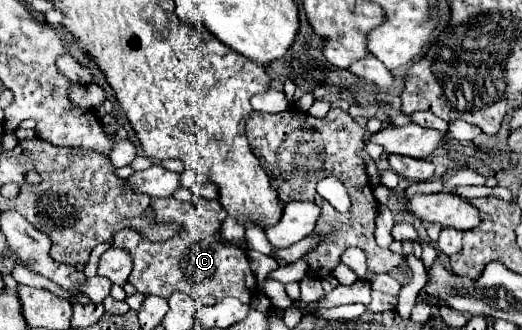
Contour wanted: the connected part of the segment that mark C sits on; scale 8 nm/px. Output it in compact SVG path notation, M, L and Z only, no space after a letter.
M174 198L152 200L152 208L160 222L174 220L180 224L180 232L174 238L152 244L140 238L136 232L118 232L112 242L112 248L130 252L134 266L128 282L136 286L138 292L156 294L162 298L168 298L172 292L184 292L202 306L212 306L226 296L234 296L244 304L250 304L256 288L256 278L250 270L248 256L240 248L216 242L214 232L218 230L220 222L214 210L202 210L192 202L180 202Z

